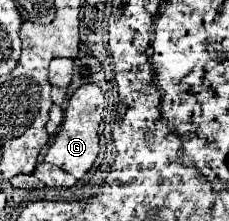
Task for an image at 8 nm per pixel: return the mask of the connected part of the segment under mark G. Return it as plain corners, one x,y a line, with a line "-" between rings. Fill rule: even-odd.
91,83
79,87
67,103
63,125
61,125
53,145
47,151
45,161
65,169
75,179
81,179
93,167
97,153
99,153
99,123
101,123
103,109
105,109
105,97
103,97
101,89
95,89
95,85
91,85

